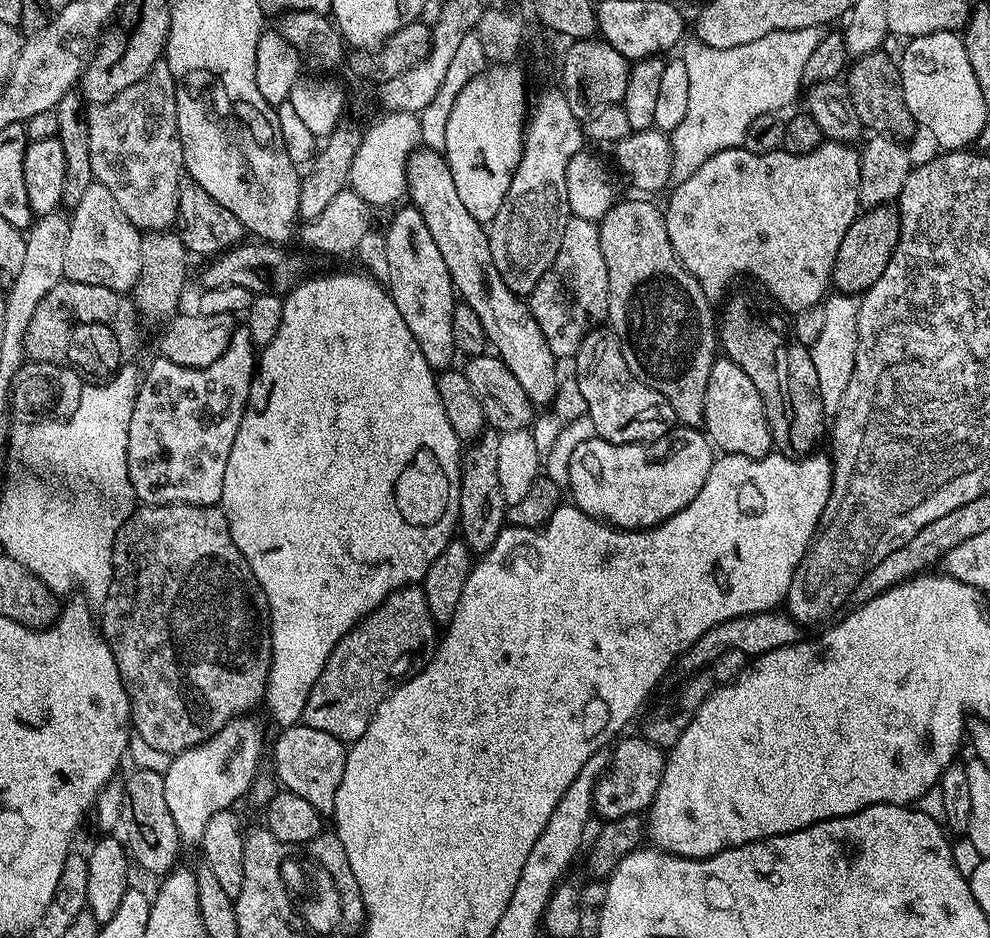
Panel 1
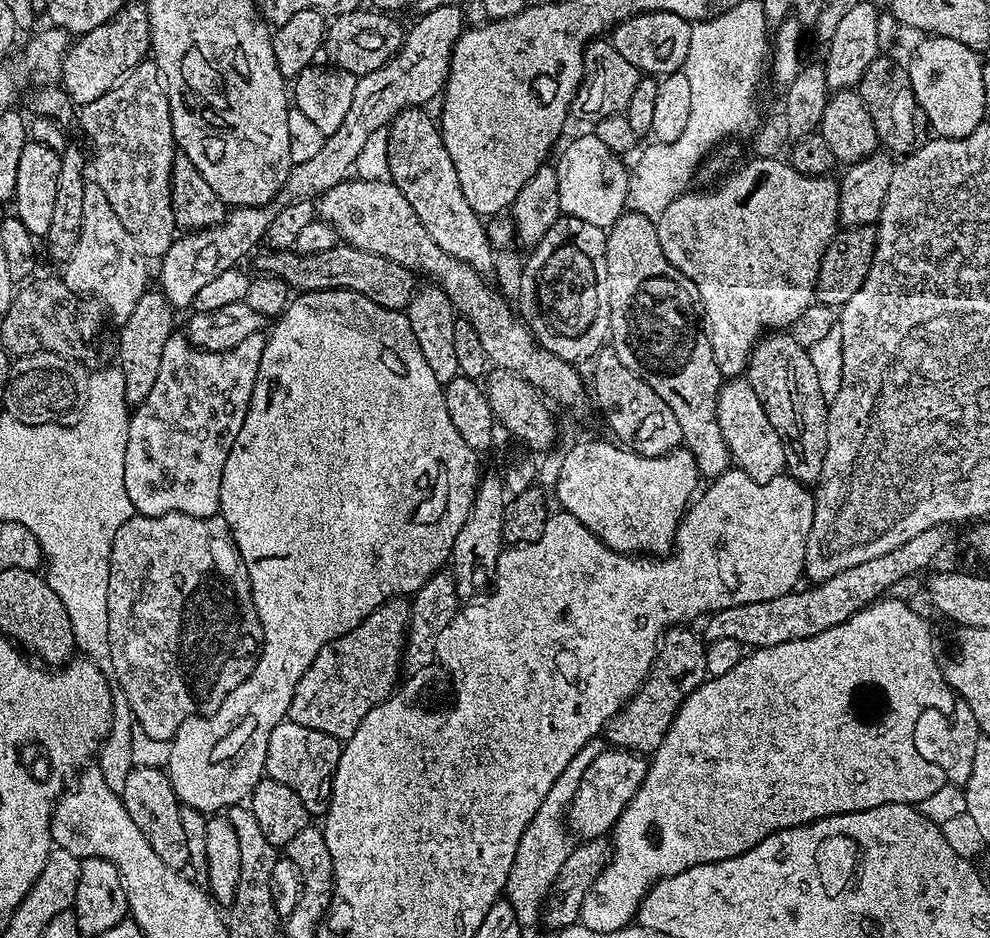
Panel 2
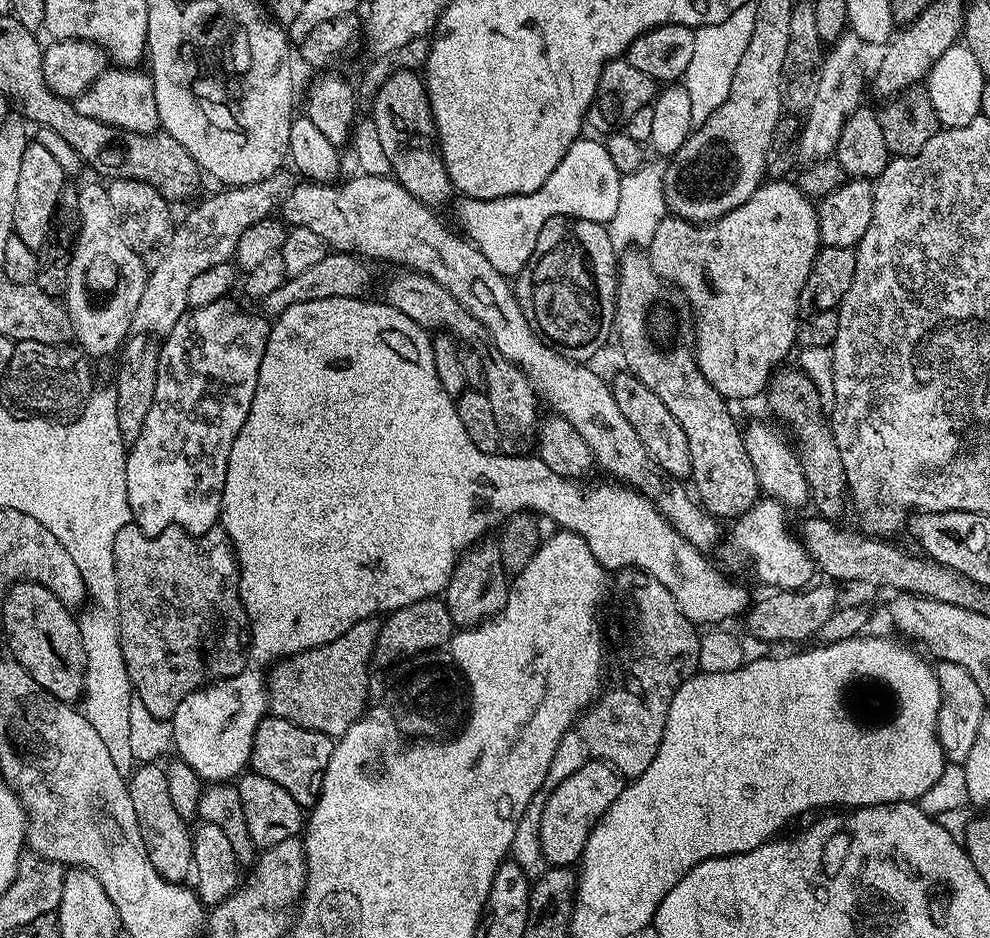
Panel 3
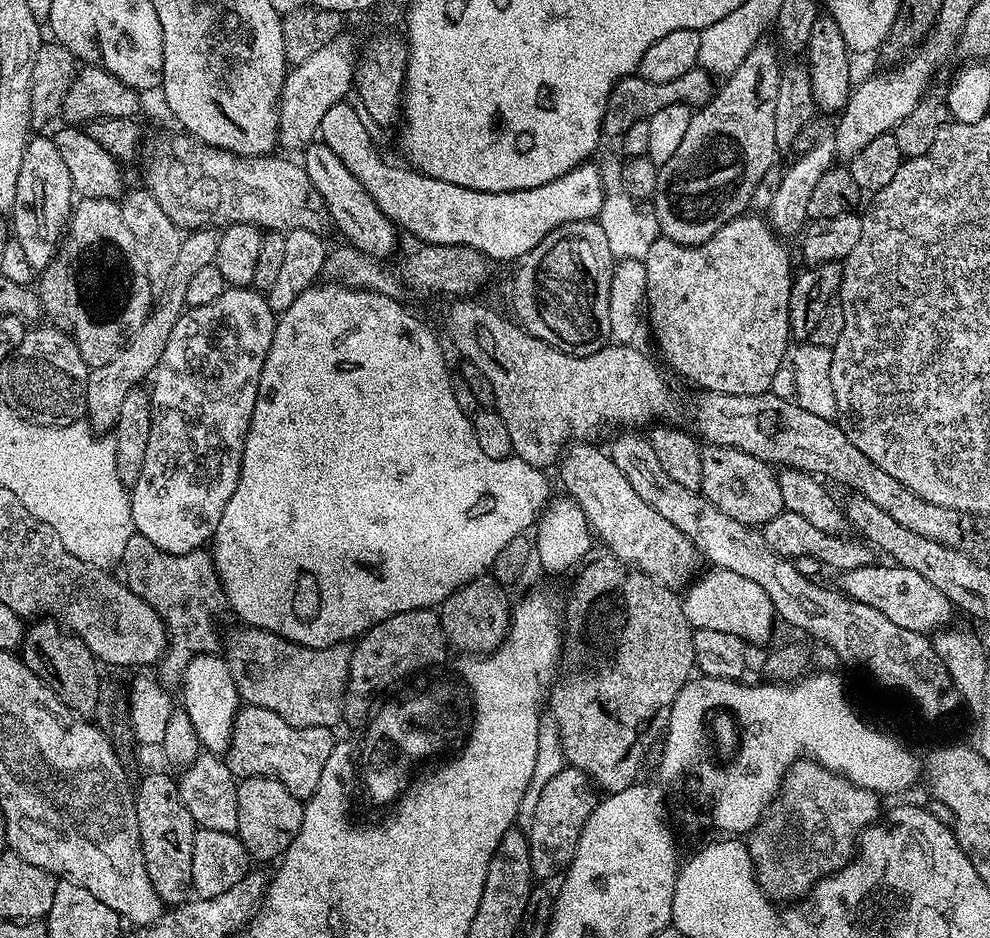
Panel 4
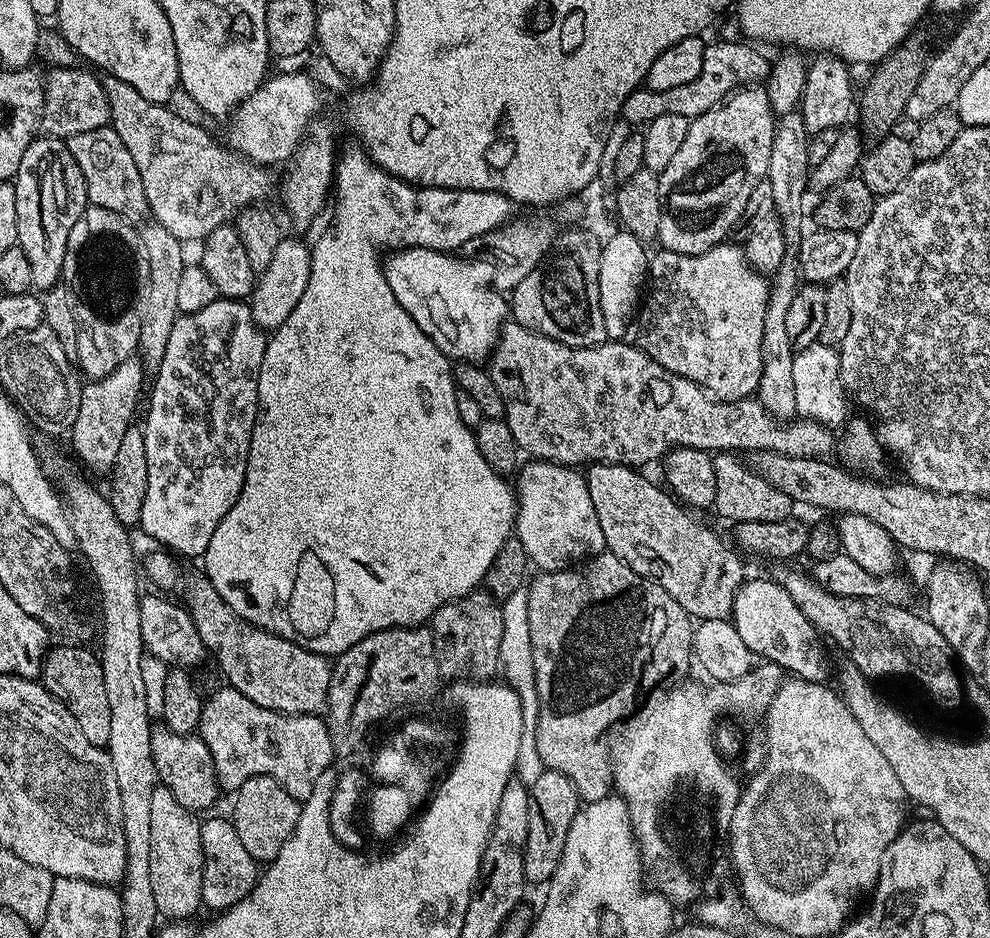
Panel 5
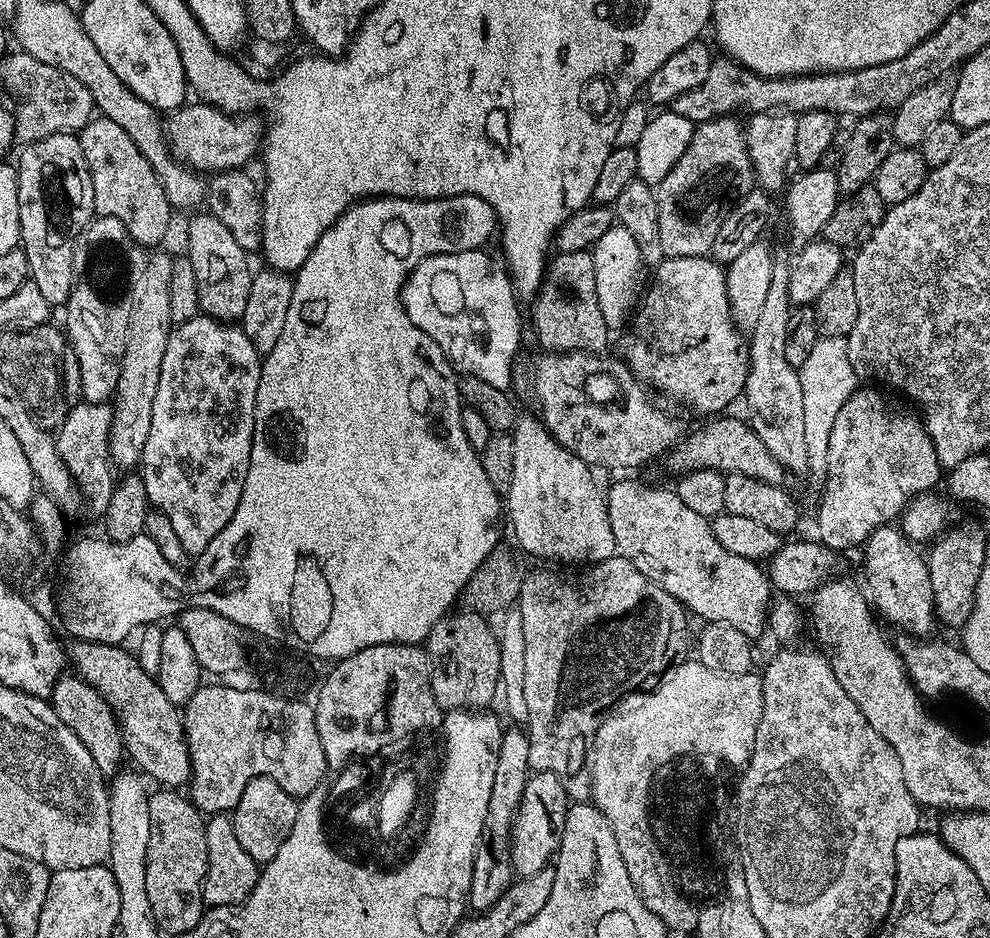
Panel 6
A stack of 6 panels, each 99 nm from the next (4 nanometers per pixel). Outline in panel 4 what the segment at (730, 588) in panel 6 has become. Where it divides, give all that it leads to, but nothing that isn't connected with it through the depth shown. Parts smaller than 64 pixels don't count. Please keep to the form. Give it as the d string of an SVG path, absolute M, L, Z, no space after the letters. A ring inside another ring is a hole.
M592 442L569 444L558 461L558 469L560 480L568 491L565 493L584 511L588 527L598 537L599 543L601 540L617 560L645 572L662 586L680 590L691 584L702 565L700 551L694 542L690 542L682 530L666 522L654 506L642 502L642 498L634 494L634 486L626 482L626 474L614 466L611 455L596 447L600 446Z

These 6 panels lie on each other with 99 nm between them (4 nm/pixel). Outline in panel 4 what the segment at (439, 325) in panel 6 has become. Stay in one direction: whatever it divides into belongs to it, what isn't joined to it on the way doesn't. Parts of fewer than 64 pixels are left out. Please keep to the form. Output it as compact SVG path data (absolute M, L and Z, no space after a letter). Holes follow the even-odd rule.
M313 142L303 149L302 167L318 190L323 211L336 223L336 228L345 236L347 243L377 260L387 261L396 248L398 229L386 214L370 198L368 191L350 174L345 163L323 142Z

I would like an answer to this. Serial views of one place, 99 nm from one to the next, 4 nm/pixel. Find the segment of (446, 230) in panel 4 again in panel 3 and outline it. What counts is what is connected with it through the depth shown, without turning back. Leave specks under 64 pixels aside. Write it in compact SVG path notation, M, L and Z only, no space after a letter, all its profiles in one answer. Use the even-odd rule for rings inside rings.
M577 138L566 150L562 162L546 178L546 182L538 190L525 196L503 196L493 200L475 200L469 196L457 199L455 227L471 242L482 254L486 254L486 262L494 266L503 276L515 278L524 269L524 264L530 258L534 246L538 242L538 234L542 234L542 226L550 218L562 216L573 220L589 220L595 224L607 225L614 218L614 210L618 210L618 186L621 173L610 159L607 143L596 140Z

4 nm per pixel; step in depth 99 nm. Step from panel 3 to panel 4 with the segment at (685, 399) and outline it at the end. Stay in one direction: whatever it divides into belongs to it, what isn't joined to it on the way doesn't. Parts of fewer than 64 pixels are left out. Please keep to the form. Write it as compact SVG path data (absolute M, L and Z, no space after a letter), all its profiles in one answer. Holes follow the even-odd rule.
M709 444L702 451L700 492L714 506L718 506L726 518L734 518L734 522L749 526L763 526L784 511L777 469L742 450L723 448L717 444Z

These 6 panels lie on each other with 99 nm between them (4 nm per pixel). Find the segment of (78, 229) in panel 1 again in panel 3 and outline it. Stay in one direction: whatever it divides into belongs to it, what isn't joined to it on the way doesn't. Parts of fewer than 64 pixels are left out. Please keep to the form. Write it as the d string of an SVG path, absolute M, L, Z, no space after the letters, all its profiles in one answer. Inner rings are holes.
M100 184L79 185L80 236L72 250L68 291L62 296L62 303L70 314L75 343L89 358L115 357L125 347L129 339L127 336L132 332L132 319L138 310L138 298L142 298L144 284L148 281L145 261L140 259L140 255L128 245L127 239L122 235L122 229L112 213L107 187ZM99 260L109 260L116 271L116 285L112 288L112 297L105 304L95 304L87 288L88 275Z

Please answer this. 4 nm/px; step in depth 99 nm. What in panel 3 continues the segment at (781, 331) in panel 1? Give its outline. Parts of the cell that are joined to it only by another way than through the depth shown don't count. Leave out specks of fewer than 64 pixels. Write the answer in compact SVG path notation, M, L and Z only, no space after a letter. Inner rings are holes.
M781 366L772 373L766 389L768 408L778 419L785 420L800 439L795 441L794 447L806 474L811 507L816 507L813 509L825 518L838 518L836 516L842 515L844 508L846 512L848 485L844 483L844 467L832 437L832 425L810 378L806 378L799 366L788 367Z

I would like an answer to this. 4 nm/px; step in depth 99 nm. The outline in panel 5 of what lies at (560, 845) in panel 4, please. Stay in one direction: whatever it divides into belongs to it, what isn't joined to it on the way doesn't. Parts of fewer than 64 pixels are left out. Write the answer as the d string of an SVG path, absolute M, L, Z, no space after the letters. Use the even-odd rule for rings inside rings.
M545 770L528 788L528 805L530 826L524 851L524 879L529 885L544 886L552 879L554 870L558 870L562 846L566 846L566 834L570 834L570 822L574 822L574 814L582 806L582 801L566 774Z

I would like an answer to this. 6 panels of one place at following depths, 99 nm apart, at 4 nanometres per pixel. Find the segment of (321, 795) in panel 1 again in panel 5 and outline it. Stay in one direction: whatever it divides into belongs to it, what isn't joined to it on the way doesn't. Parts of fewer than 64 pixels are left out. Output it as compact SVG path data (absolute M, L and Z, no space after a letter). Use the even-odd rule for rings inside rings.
M221 686L203 701L198 735L206 742L221 789L235 790L246 778L274 778L298 801L310 798L314 782L327 768L333 767L334 753L327 723L319 715L287 716L250 702L246 694Z

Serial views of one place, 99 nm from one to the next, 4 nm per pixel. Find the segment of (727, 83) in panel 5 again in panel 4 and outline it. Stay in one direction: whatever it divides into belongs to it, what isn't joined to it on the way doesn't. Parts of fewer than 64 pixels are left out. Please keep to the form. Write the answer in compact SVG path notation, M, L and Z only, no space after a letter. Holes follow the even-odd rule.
M699 66L682 74L682 78L674 78L674 82L646 82L646 78L642 78L639 74L624 76L621 80L617 80L610 90L610 98L606 102L603 135L619 138L624 135L626 130L630 130L630 126L634 126L634 122L649 120L665 106L674 106L675 104L703 106L712 98L714 91L712 81L714 81L713 74L705 72Z

